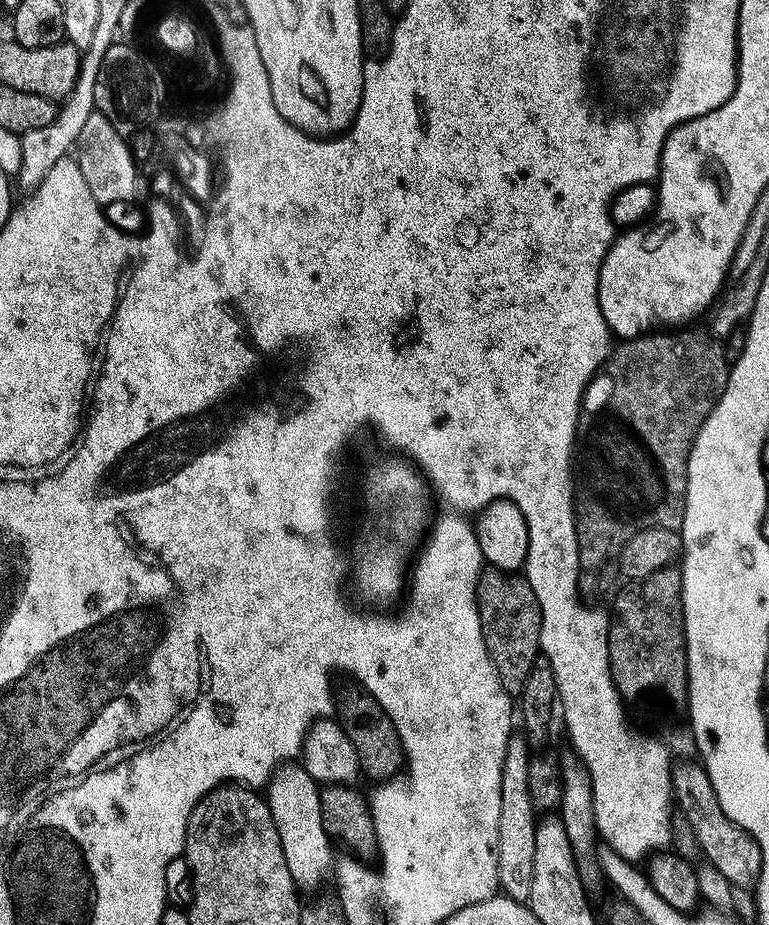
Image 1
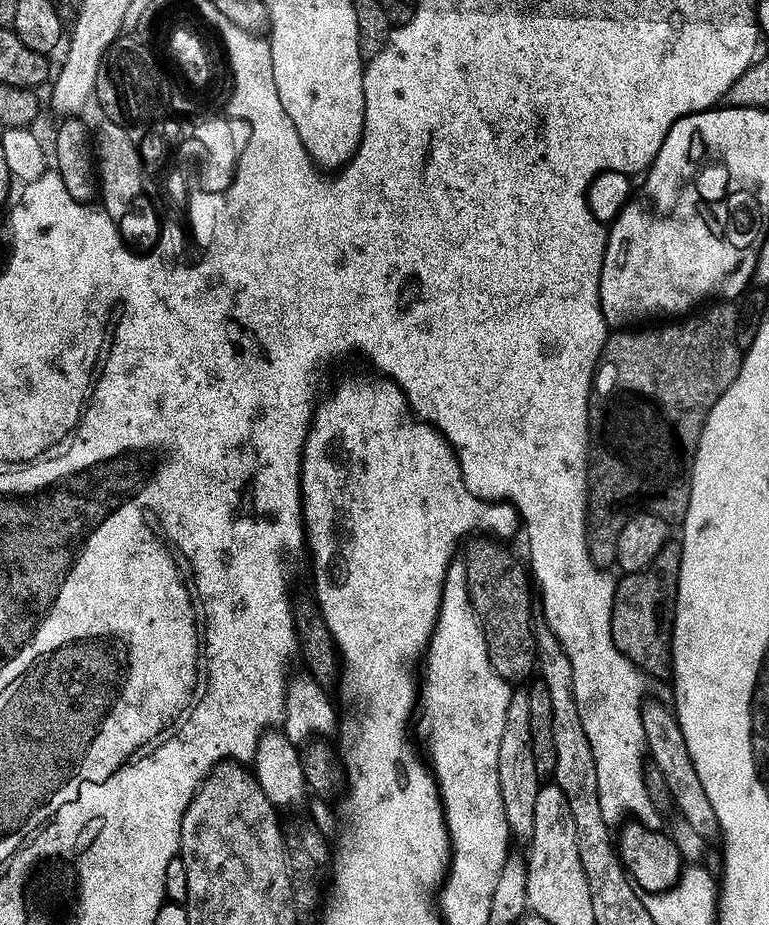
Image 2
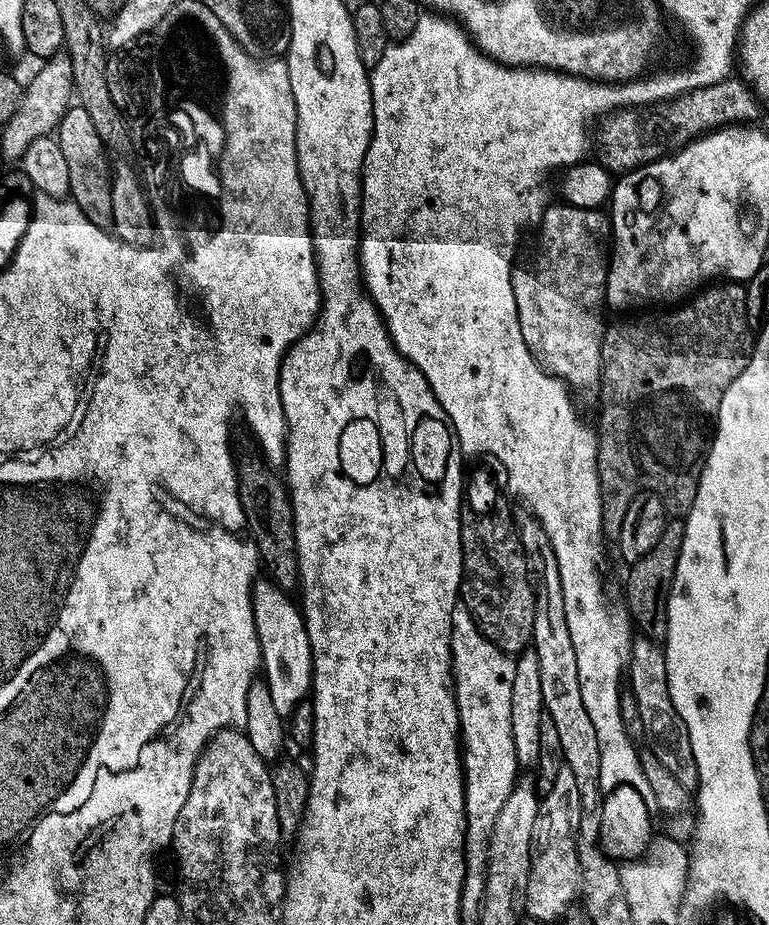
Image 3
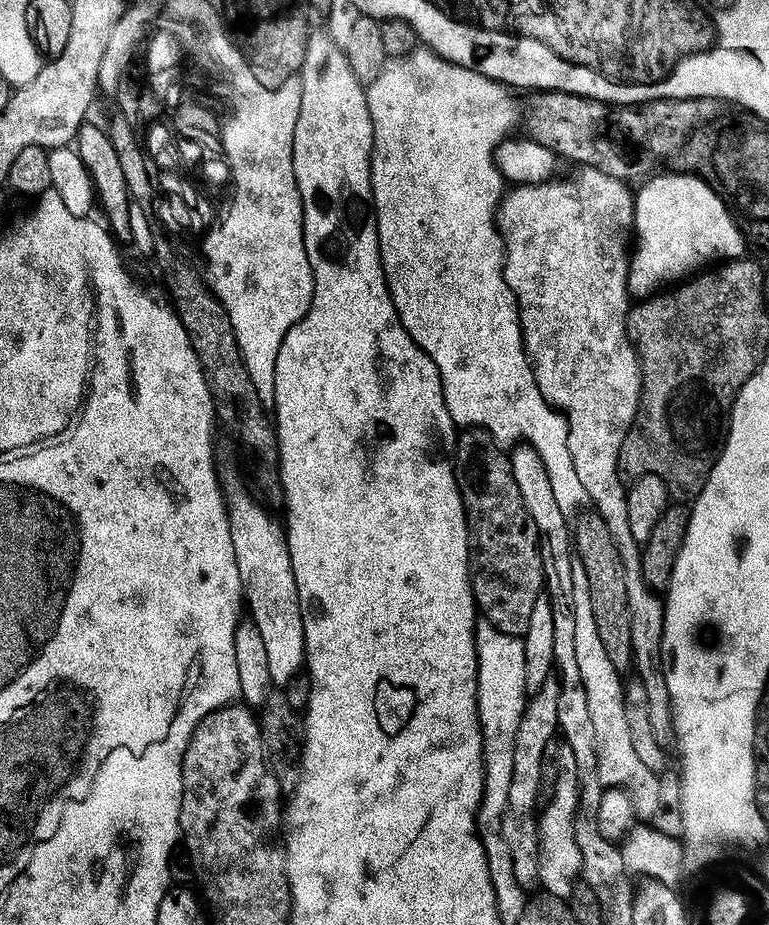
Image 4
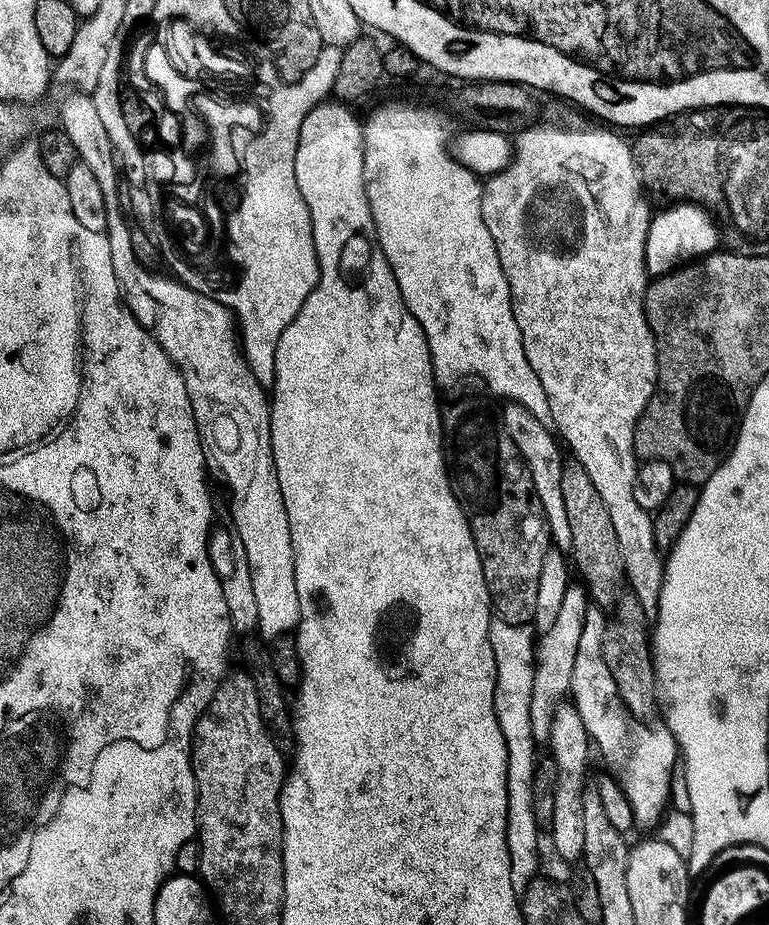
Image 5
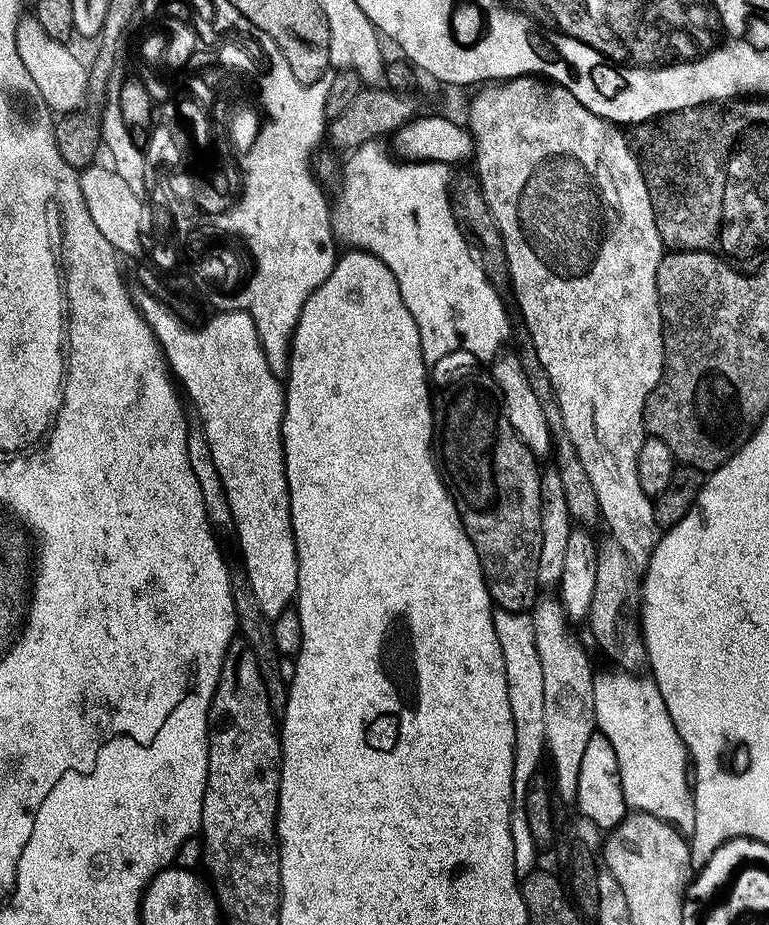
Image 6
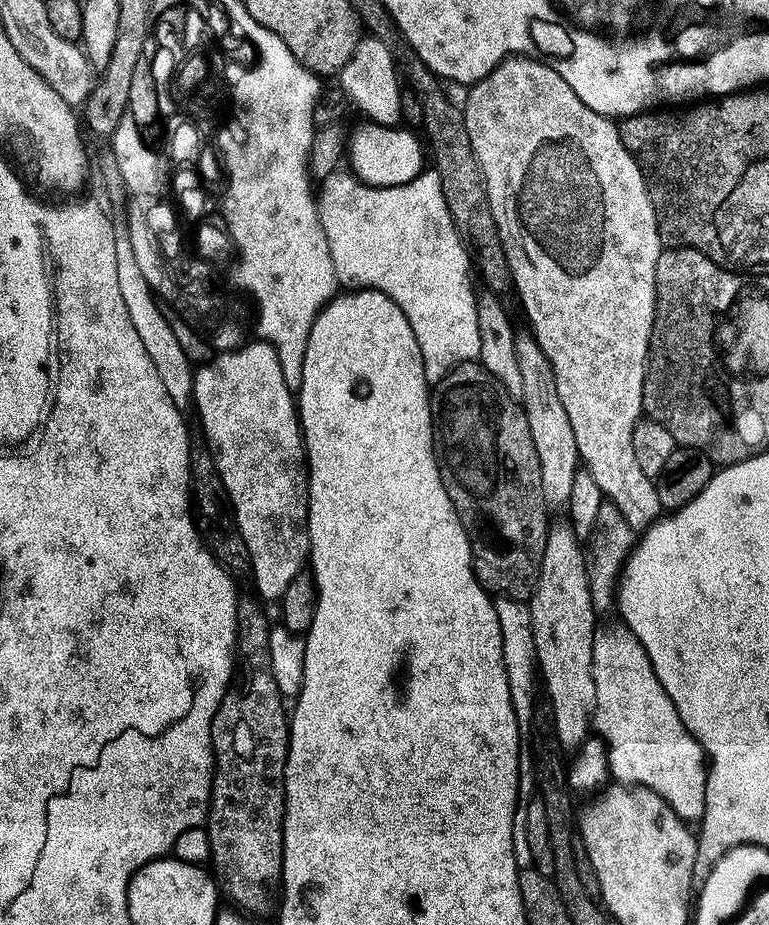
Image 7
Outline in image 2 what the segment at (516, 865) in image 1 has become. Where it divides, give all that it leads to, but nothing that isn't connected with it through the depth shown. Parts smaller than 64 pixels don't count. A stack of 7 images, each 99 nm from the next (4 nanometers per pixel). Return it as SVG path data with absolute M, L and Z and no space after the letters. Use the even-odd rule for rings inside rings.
M513 691L510 707L506 712L506 726L498 750L499 788L502 790L503 809L509 833L516 839L531 841L534 832L534 807L542 787L542 777L537 774L530 735L530 698L527 691Z

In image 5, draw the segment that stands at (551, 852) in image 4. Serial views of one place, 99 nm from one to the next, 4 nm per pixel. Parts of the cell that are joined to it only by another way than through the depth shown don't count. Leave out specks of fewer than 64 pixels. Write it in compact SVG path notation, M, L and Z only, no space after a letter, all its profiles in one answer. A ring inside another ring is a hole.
M571 702L560 705L554 716L552 730L546 741L547 747L552 747L552 760L556 763L556 789L551 793L554 798L554 818L550 825L552 844L556 852L564 860L579 861L583 857L583 790L589 783L588 748L590 752L590 737L584 725L584 713Z

